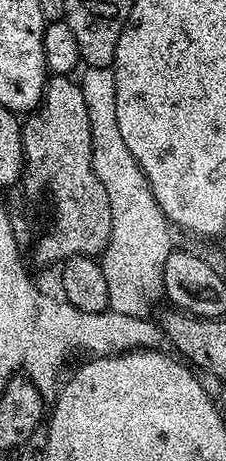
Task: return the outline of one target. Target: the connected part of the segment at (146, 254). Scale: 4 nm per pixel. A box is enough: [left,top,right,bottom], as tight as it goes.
[78,66,174,317]

